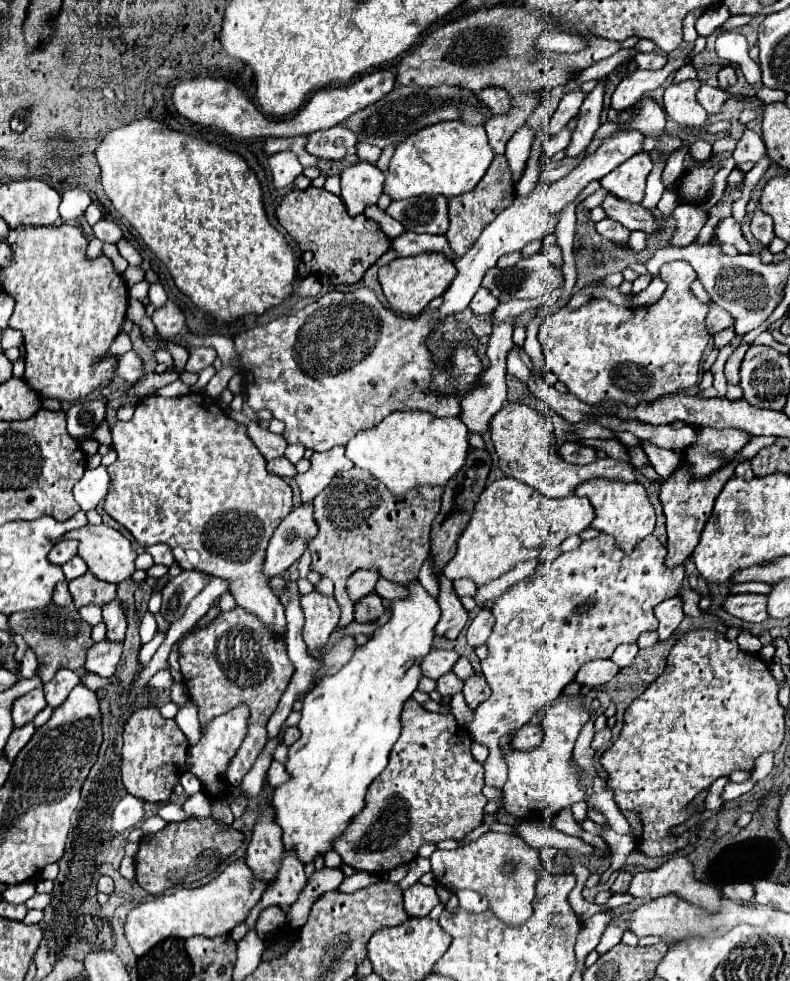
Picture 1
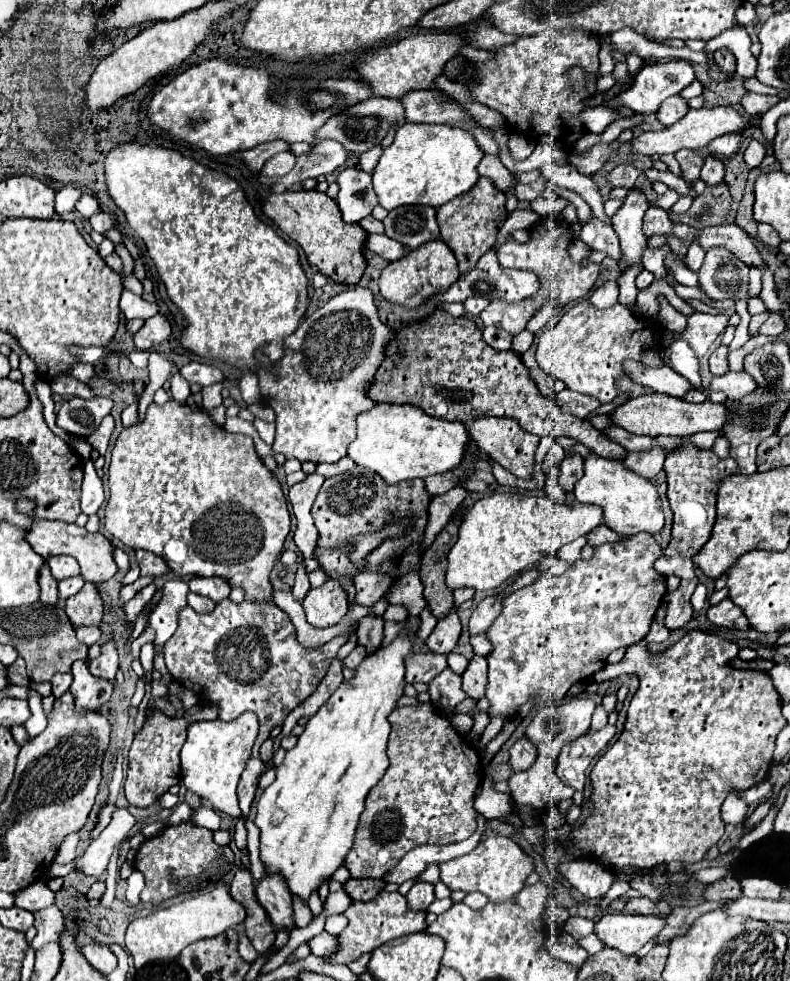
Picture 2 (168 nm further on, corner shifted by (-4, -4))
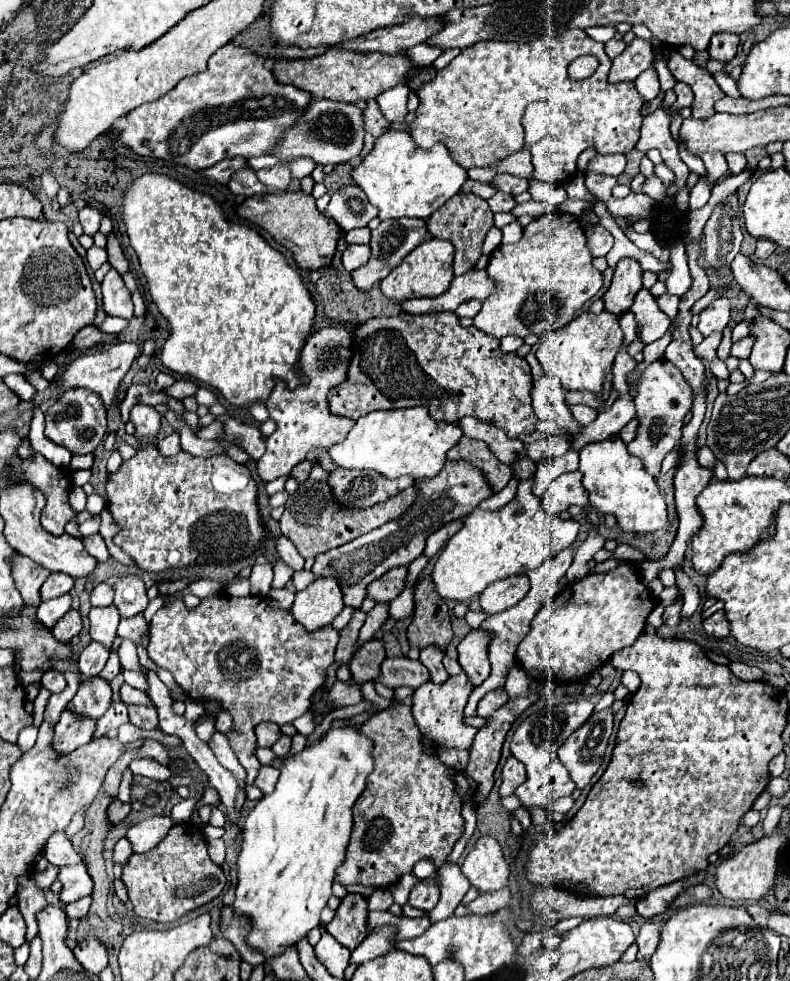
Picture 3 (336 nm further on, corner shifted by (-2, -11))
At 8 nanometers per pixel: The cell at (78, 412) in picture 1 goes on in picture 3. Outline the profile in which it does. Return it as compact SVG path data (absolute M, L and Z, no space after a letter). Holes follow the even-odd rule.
M69 389L61 399L45 413L45 435L57 443L67 447L73 455L87 455L95 451L95 447L103 441L107 431L107 411L101 397L89 389Z

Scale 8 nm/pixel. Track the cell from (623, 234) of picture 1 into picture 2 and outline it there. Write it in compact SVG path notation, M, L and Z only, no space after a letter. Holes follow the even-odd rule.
M552 185L550 189L556 192L559 196L568 199L573 203L573 205L575 205L579 223L586 222L593 217L588 204L577 193L554 185Z

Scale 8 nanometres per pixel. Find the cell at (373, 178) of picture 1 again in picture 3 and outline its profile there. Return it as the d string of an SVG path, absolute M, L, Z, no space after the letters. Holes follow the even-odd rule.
M343 185L333 193L325 215L335 219L347 233L351 229L365 227L373 217L377 217L377 209L367 201L367 195L359 185Z

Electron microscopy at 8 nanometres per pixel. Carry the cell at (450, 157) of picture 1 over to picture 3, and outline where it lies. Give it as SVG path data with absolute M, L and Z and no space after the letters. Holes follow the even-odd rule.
M387 131L381 135L371 151L355 169L355 183L367 193L371 205L379 209L381 219L393 217L431 217L439 207L459 193L467 181L467 169L463 169L451 155L445 143L437 143L431 149L421 149L415 145L411 133Z

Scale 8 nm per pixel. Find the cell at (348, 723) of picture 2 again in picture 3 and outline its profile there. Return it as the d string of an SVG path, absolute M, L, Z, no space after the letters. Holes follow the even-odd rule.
M353 723L333 725L323 737L305 745L303 751L287 757L281 765L275 791L257 801L243 823L245 843L237 859L237 899L233 907L237 913L253 919L247 943L257 947L265 957L279 955L321 923L319 915L331 897L335 869L345 861L353 829L353 805L365 791L367 777L375 769L371 755L373 741L359 727Z

